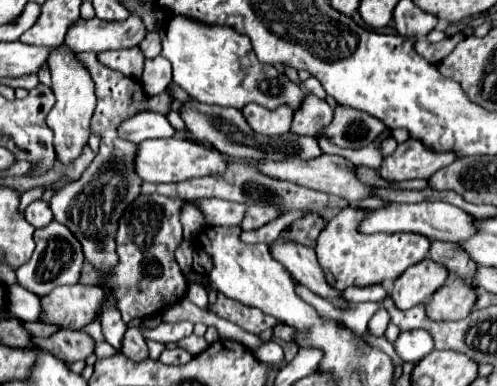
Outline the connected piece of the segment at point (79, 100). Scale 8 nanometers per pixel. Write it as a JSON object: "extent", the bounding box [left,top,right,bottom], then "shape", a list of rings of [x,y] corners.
{"extent":[46,46,96,164],"shape":[[[58,46],[48,58],[48,68],[52,72],[52,90],[56,96],[56,106],[48,114],[46,122],[48,122],[48,128],[54,132],[52,144],[56,148],[58,160],[62,164],[70,164],[80,156],[80,152],[84,150],[84,146],[88,144],[88,138],[92,134],[90,118],[96,108],[96,94],[94,94],[92,78],[88,76],[88,70],[76,60],[76,56],[68,48]]]}

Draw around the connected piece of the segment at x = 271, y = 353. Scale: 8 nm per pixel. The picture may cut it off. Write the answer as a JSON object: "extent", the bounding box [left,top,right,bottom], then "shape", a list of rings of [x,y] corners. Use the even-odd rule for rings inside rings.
{"extent":[252,340,284,366],"shape":[[[274,340],[264,342],[264,344],[258,346],[258,348],[252,348],[252,352],[254,352],[254,356],[256,356],[260,362],[266,362],[266,364],[278,364],[278,366],[284,364],[282,346],[276,344]]]}

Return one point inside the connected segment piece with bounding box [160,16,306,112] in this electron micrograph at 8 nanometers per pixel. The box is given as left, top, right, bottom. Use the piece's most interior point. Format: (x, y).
(214, 64)

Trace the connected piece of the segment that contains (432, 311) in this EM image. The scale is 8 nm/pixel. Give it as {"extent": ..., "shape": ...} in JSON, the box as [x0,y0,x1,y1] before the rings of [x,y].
{"extent":[426,278,476,320],"shape":[[[452,278],[444,286],[440,286],[430,302],[426,304],[426,312],[430,320],[460,320],[466,318],[476,302],[476,290],[464,284],[462,278]]]}

